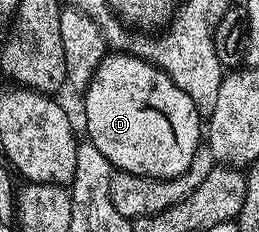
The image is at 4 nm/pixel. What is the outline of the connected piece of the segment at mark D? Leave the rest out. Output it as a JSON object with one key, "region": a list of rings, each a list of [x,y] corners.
{"region":[[[131,53],[105,54],[90,81],[90,85],[83,92],[83,99],[85,109],[83,126],[88,129],[87,142],[92,143],[98,149],[98,153],[102,153],[102,157],[106,157],[106,161],[112,163],[116,171],[134,173],[151,179],[173,179],[182,173],[186,173],[186,169],[190,169],[190,165],[196,156],[196,150],[202,145],[202,116],[200,110],[194,105],[194,101],[190,101],[190,97],[186,93],[182,93],[182,89],[178,89],[178,85],[174,85],[172,78],[161,67],[157,67],[155,63],[150,63],[148,60],[141,59],[140,56]]]}

